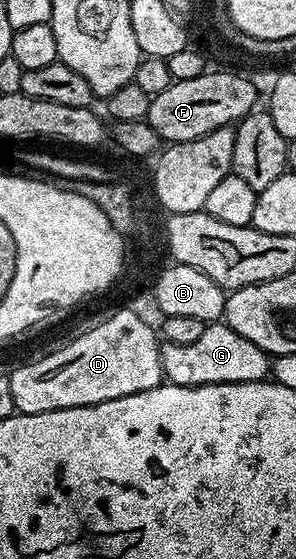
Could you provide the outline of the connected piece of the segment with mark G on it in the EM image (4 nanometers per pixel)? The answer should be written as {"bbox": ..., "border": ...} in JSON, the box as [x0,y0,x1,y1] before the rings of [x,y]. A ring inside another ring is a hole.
{"bbox":[160,320,272,386],"border":[[[222,320],[207,324],[204,328],[204,336],[200,336],[200,340],[196,340],[194,344],[172,344],[163,341],[160,349],[162,351],[162,373],[165,381],[171,386],[260,382],[272,370],[271,355],[256,348],[252,340],[244,340],[244,336],[240,336]]]}

